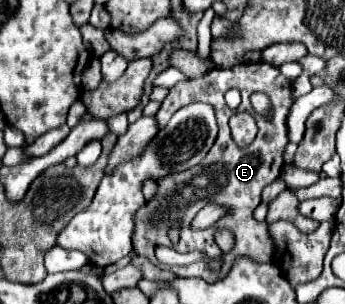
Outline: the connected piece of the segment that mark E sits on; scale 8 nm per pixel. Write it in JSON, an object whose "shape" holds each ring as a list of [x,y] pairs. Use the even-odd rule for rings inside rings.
{"shape":[[[241,62],[241,64],[231,66],[227,70],[229,70],[229,74],[223,68],[213,68],[209,74],[205,74],[205,78],[183,80],[169,90],[167,98],[163,100],[163,104],[155,116],[159,130],[163,130],[167,126],[173,112],[177,112],[183,104],[207,102],[217,112],[219,136],[199,166],[195,166],[193,170],[185,170],[181,174],[171,174],[169,178],[161,178],[161,182],[157,182],[155,196],[151,200],[147,200],[145,206],[141,206],[141,210],[137,210],[137,214],[133,216],[133,224],[135,224],[133,250],[137,256],[143,256],[149,262],[153,262],[155,266],[163,268],[165,264],[161,264],[155,256],[157,246],[169,246],[169,248],[175,248],[179,252],[185,252],[185,250],[189,250],[189,244],[191,244],[191,250],[199,250],[199,252],[203,250],[205,258],[201,262],[189,264],[189,266],[165,266],[165,268],[177,276],[201,276],[207,282],[215,282],[217,276],[223,278],[227,274],[227,268],[233,268],[233,262],[237,258],[253,258],[255,262],[269,262],[273,256],[273,242],[271,242],[271,236],[267,232],[267,222],[255,222],[251,214],[253,214],[255,206],[261,202],[261,190],[267,184],[271,184],[275,178],[279,178],[279,174],[281,174],[283,150],[287,146],[285,116],[293,104],[293,100],[291,100],[293,82],[285,80],[275,66],[271,66],[267,62],[259,62],[259,64]],[[233,86],[239,86],[241,98],[243,98],[241,104],[249,106],[247,110],[257,120],[257,126],[259,126],[257,138],[245,150],[241,150],[233,144],[233,140],[229,136],[229,126],[227,126],[227,120],[231,118],[233,110],[225,104],[223,94]],[[253,92],[263,92],[269,96],[269,100],[271,100],[271,116],[269,118],[265,118],[253,110],[253,106],[249,102],[249,96]],[[207,204],[219,204],[219,206],[227,208],[227,214],[223,218],[219,218],[219,222],[213,228],[207,228],[203,232],[193,232],[191,220]],[[173,224],[181,226],[179,228],[179,240],[181,242],[177,242],[177,244],[173,244],[169,240],[169,230]],[[217,226],[219,226],[219,230],[223,230],[223,228],[231,230],[235,236],[235,248],[231,248],[227,254],[223,254],[215,242]],[[217,256],[223,256],[225,264],[223,264],[223,270],[219,274],[211,274],[211,272],[207,272],[207,260],[217,258]]]}

